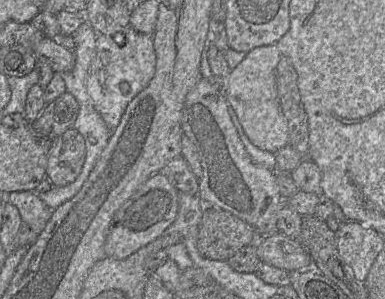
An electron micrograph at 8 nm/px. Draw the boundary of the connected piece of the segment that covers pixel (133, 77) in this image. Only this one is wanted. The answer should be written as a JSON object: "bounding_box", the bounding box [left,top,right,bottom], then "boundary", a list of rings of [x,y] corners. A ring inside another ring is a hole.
{"bounding_box":[87,25,156,131],"boundary":[[[131,25],[123,31],[123,34],[124,45],[118,45],[111,36],[97,34],[95,56],[87,81],[87,91],[92,103],[111,131],[118,126],[128,103],[148,86],[156,72],[153,35],[140,33]],[[121,82],[130,85],[127,94],[120,92]]]}

